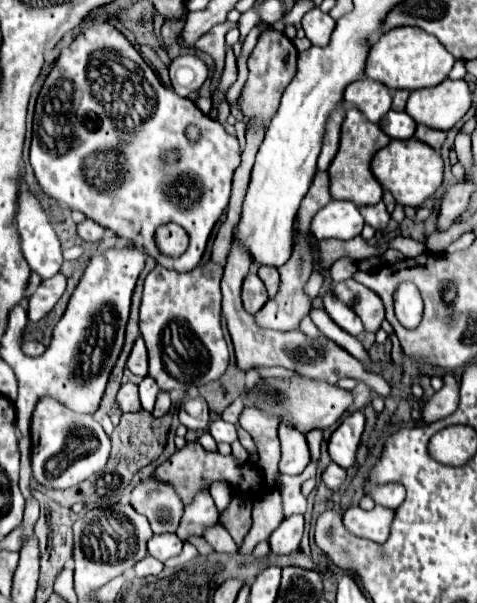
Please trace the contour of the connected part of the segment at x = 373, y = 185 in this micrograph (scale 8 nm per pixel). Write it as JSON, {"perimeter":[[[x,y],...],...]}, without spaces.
{"perimeter":[[[349,108],[341,128],[341,142],[335,160],[329,166],[331,186],[329,192],[335,200],[351,200],[357,206],[361,204],[377,204],[383,198],[383,188],[371,172],[373,156],[391,142],[391,138],[373,122],[369,122],[357,108]]]}

